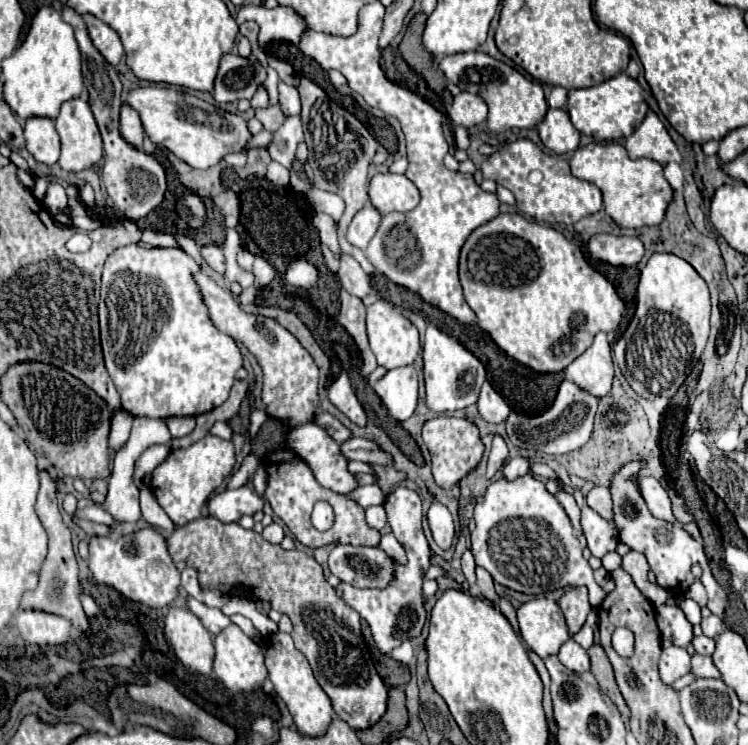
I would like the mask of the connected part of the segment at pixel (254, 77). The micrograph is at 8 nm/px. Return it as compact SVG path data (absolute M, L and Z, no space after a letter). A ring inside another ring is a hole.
M224 54L214 80L212 96L216 102L234 102L240 98L252 98L256 86L264 80L266 72L256 58Z

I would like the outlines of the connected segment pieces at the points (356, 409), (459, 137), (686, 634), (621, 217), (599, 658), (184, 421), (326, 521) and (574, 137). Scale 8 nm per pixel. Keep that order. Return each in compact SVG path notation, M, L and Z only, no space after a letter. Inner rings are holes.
M340 372L340 376L330 384L328 388L328 398L330 402L342 412L346 414L352 422L364 426L366 424L366 412L362 408L362 404L358 402L354 388L350 384L350 378L346 372Z
M456 126L456 128L454 128L454 142L456 142L456 146L462 148L462 150L467 150L468 146L470 146L468 130L466 130L464 126Z
M674 604L674 606L660 606L656 610L656 624L660 628L662 638L672 640L674 646L686 648L690 644L692 636L692 624L686 620L684 612Z
M620 142L610 144L586 144L578 148L570 158L572 176L592 182L600 188L604 196L604 210L606 214L620 226L620 228L642 228L642 226L656 226L664 220L664 212L668 200L672 200L672 188L662 174L662 166L648 158L630 160L626 148Z
M594 644L594 646L588 648L588 656L590 656L590 662L592 662L592 670L590 672L596 676L602 692L606 692L608 698L616 704L616 708L620 710L622 718L628 718L630 710L628 710L620 690L618 690L618 684L614 680L614 670L612 670L612 664L610 664L604 648L600 644Z
M174 416L174 418L168 418L164 422L168 424L168 428L170 428L170 432L172 432L174 438L190 434L194 430L194 426L196 426L196 420L192 416L184 416L184 418L176 418Z
M316 502L312 512L312 524L318 530L328 530L334 524L334 510L328 502Z
M548 108L546 116L536 126L540 140L546 148L550 148L556 154L574 152L580 142L580 132L570 122L570 116L564 110L552 110Z

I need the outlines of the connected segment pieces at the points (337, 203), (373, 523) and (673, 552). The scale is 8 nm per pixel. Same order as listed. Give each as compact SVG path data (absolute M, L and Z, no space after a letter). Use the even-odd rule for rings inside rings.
M310 186L310 190L306 192L306 198L308 198L310 206L318 206L320 212L330 214L334 220L338 220L342 216L344 200L340 200L340 196L332 194L332 192L320 192L318 188Z
M368 506L368 508L366 508L366 524L368 524L370 528L382 530L382 528L386 526L384 508L382 508L382 506Z
M630 460L612 476L612 482L610 482L610 494L612 494L612 504L614 504L614 526L618 530L620 542L624 542L636 552L642 552L650 564L650 570L656 574L656 582L676 594L686 592L688 586L694 582L690 566L698 562L704 570L702 582L708 592L708 608L712 614L722 617L722 612L725 612L728 605L728 596L722 590L722 586L716 582L716 578L712 576L702 544L698 540L692 540L692 536L688 536L686 530L652 516L638 486L638 476L640 476L638 472L642 468L646 468L646 460Z

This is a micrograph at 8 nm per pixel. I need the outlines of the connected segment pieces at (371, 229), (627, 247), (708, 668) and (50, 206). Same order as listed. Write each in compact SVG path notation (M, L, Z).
M366 204L350 222L348 226L348 242L358 246L360 250L366 250L368 242L372 240L372 236L376 234L380 224L380 212L376 212L376 208L372 208L370 204Z
M594 234L588 242L588 252L592 258L612 266L636 266L644 256L644 244L634 236Z
M702 654L692 656L692 672L696 674L696 678L720 678L720 672L714 666L712 658Z
M50 180L48 190L46 190L46 198L44 198L44 208L54 216L60 212L60 208L64 208L64 204L66 204L64 188L56 180Z

